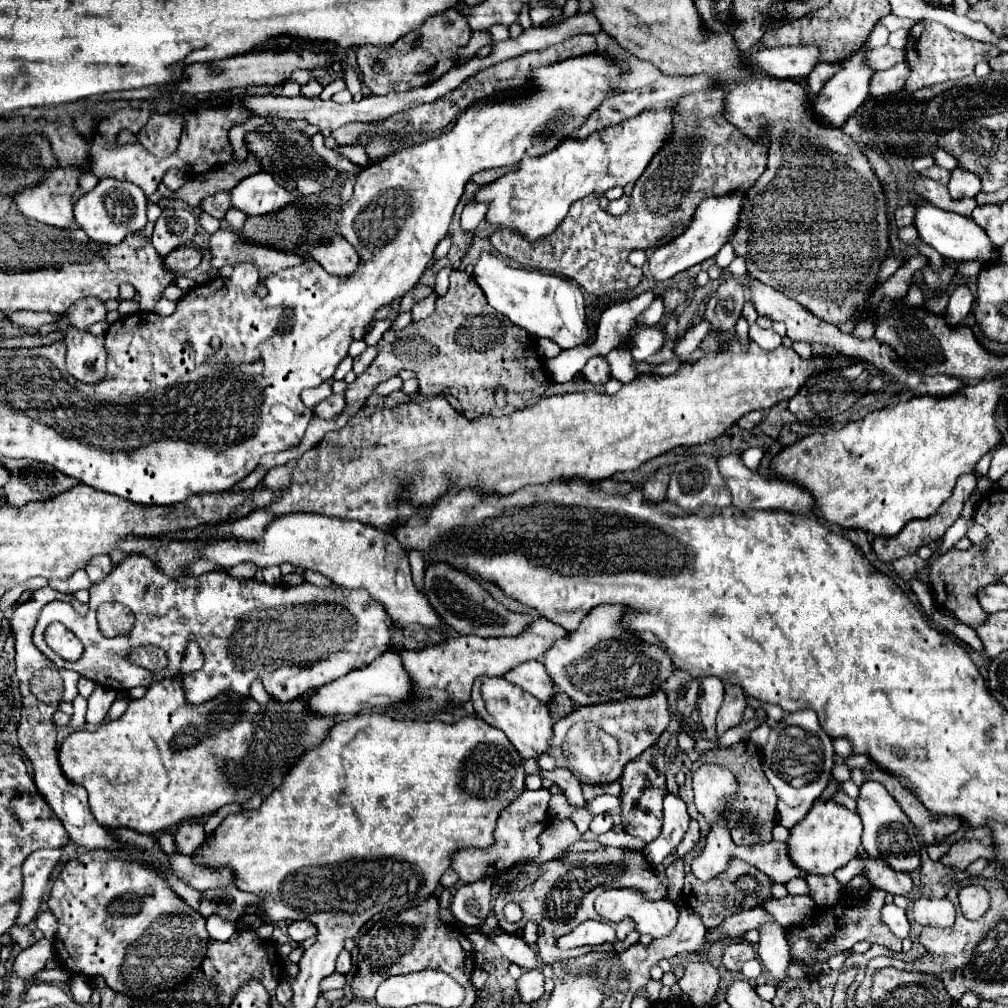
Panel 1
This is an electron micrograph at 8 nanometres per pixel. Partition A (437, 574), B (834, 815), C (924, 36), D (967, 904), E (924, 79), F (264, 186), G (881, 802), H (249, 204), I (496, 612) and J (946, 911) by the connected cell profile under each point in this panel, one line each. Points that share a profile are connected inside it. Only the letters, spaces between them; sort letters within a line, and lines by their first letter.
A I
B
C E
D
F H
G
J

